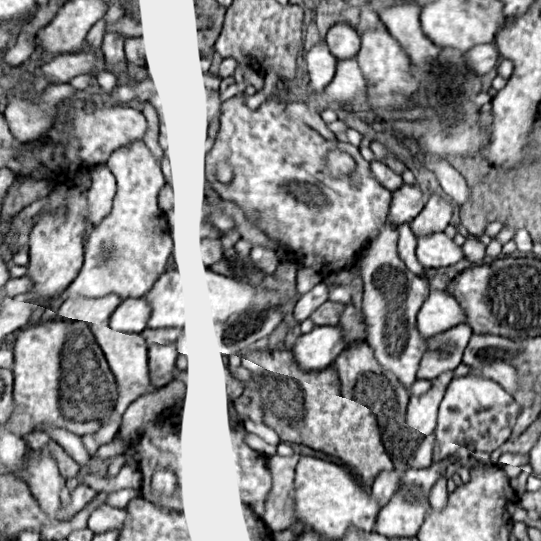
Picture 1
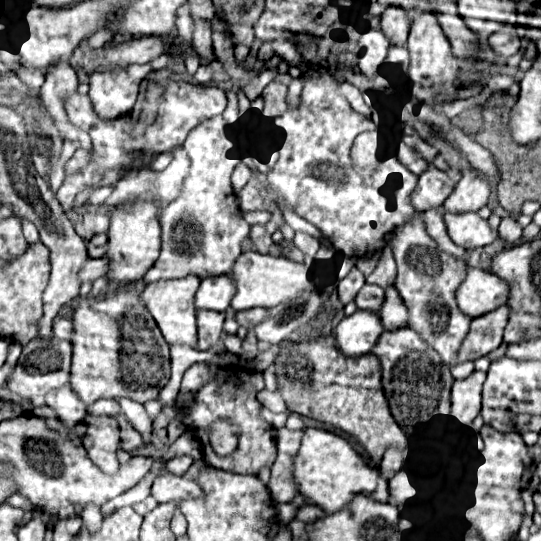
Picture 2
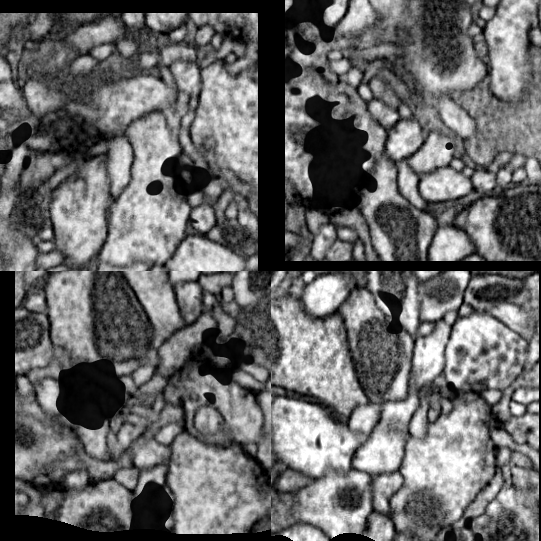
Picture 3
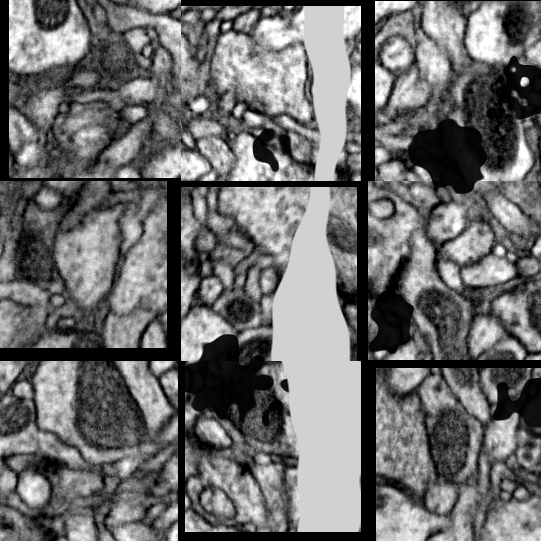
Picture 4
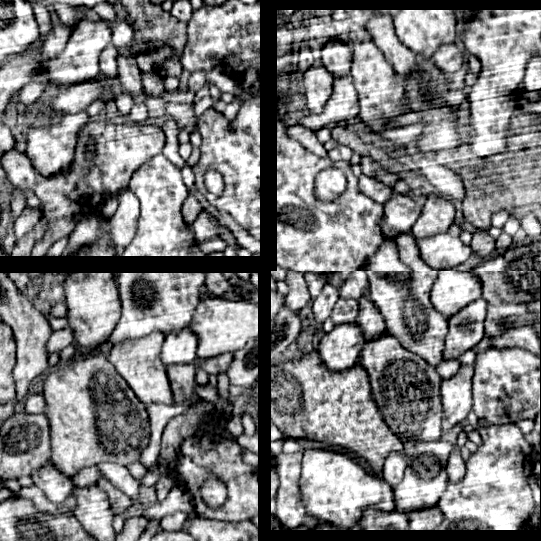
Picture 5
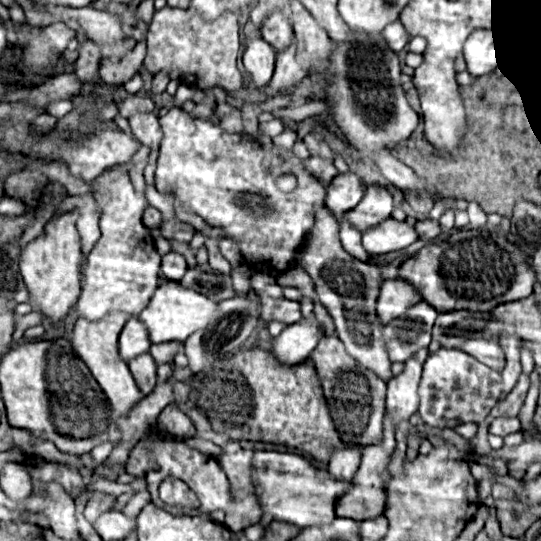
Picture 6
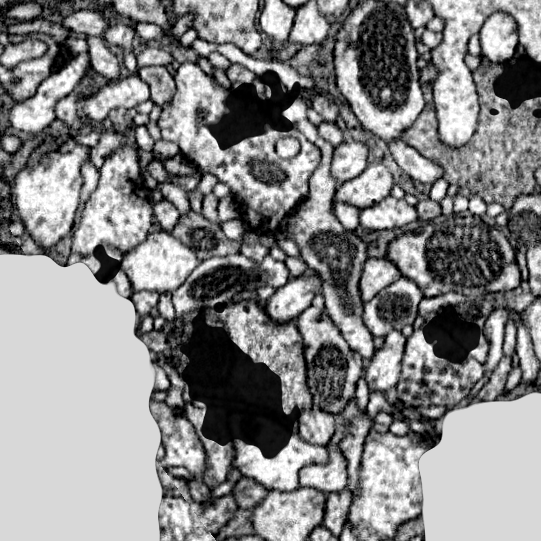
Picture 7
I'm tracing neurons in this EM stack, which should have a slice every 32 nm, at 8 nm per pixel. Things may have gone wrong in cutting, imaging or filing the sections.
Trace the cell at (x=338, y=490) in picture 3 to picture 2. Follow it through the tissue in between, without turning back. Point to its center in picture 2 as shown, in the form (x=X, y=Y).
(x=365, y=535)

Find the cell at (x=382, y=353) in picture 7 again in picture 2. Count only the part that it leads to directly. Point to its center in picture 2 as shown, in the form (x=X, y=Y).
(x=466, y=400)

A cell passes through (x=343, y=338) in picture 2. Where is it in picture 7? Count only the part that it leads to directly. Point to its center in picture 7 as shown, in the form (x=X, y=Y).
(x=290, y=302)

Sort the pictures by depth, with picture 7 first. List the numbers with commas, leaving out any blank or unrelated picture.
7, 4, 6, 3, 1, 5, 2

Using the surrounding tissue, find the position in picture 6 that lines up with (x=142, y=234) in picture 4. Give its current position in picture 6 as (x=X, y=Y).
(x=101, y=236)

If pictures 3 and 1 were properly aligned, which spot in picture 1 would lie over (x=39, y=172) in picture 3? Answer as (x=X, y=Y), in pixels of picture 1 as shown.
(x=21, y=197)

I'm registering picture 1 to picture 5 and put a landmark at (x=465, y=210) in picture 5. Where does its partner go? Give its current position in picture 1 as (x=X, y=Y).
(x=462, y=214)

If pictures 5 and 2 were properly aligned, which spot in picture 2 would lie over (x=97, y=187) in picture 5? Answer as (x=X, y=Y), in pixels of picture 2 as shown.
(x=152, y=140)

